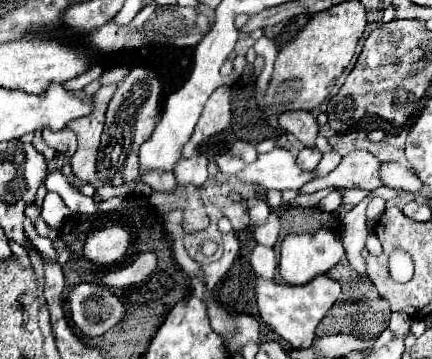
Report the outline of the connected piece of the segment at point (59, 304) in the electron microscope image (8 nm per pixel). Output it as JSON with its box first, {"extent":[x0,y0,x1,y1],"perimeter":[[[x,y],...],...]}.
{"extent":[38,253,64,315],"perimeter":[[[38,253],[44,261],[44,299],[50,309],[50,315],[64,315],[64,275],[58,263],[52,263],[42,253]]]}

